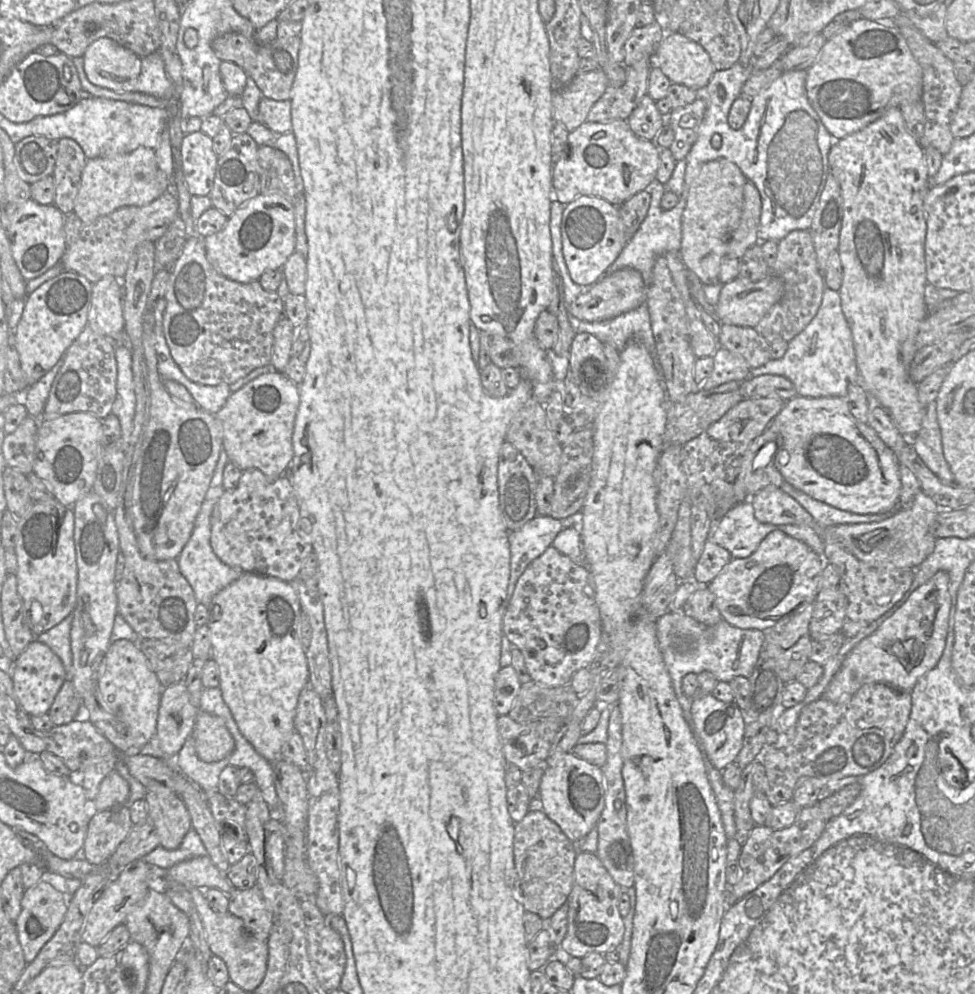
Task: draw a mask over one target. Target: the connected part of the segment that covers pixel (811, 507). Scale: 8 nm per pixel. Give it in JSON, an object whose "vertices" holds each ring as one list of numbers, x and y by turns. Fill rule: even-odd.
{"vertices":[[782,484,780,487,785,493,794,498,812,516,814,521,822,527,842,524,862,524,880,522,890,518,900,508,897,504,890,510,878,514,855,514,832,507,815,500,804,492,797,490,791,484]]}

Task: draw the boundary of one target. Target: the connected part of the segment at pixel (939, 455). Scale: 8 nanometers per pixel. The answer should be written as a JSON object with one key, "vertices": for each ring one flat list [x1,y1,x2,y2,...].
{"vertices":[[935,402,927,405,920,431,909,440,918,456,941,481,954,484,954,476,943,455]]}

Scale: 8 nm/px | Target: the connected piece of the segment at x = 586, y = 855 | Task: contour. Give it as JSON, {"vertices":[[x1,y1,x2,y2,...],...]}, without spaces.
{"vertices":[[579,851,574,864,574,885,568,897,567,933,561,947,571,957,583,958,590,953,606,954,618,949,625,931,624,918,619,911,618,899,624,889,608,873,596,853]]}

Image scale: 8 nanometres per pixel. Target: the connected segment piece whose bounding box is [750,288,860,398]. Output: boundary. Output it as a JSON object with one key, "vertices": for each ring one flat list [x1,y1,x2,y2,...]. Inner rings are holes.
{"vertices":[[825,288,815,317,795,338,780,359,770,359,761,367,750,369,751,377,764,374,784,376,795,386,797,396,808,398,845,398,850,385,860,381,851,329,843,314,838,291]]}

